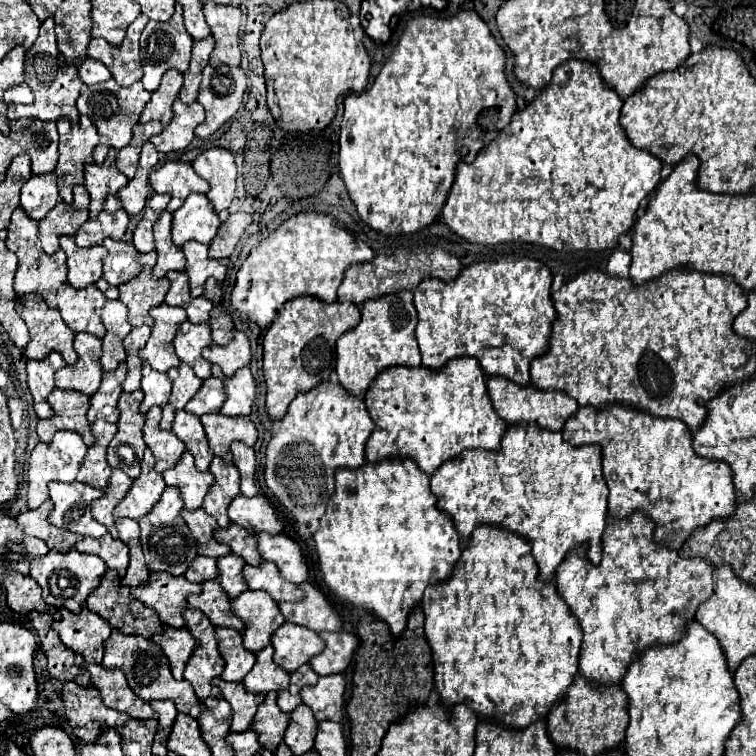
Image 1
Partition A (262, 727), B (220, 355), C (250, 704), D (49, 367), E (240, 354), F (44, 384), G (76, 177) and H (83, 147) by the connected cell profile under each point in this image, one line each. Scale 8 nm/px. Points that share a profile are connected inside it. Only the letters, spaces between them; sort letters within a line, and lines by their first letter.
A
B E
C
D F
G H

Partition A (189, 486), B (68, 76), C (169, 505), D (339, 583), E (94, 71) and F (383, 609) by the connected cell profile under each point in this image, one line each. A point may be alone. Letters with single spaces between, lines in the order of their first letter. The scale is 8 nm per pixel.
A
B
C
D F
E

